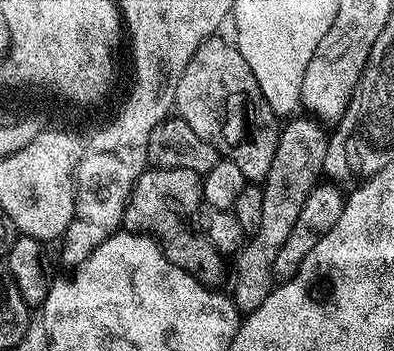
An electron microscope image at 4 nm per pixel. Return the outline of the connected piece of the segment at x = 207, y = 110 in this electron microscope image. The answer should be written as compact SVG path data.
M224 37L207 38L195 49L179 80L175 109L215 148L218 156L235 161L250 184L265 180L275 156L279 117L267 105L251 65L237 52L229 52Z

